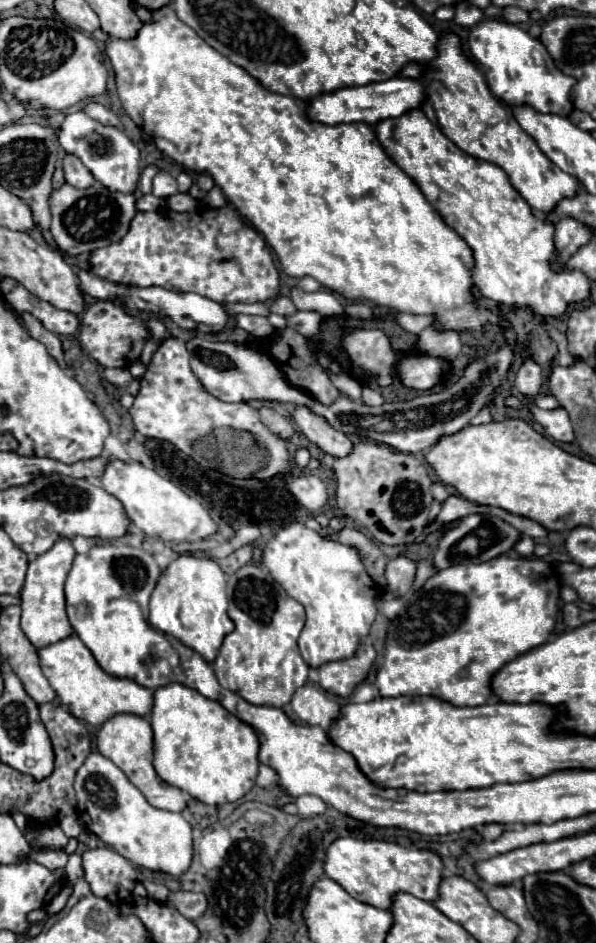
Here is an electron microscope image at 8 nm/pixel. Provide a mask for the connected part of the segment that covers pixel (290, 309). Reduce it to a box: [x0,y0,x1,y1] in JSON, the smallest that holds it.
[269,297,297,317]

